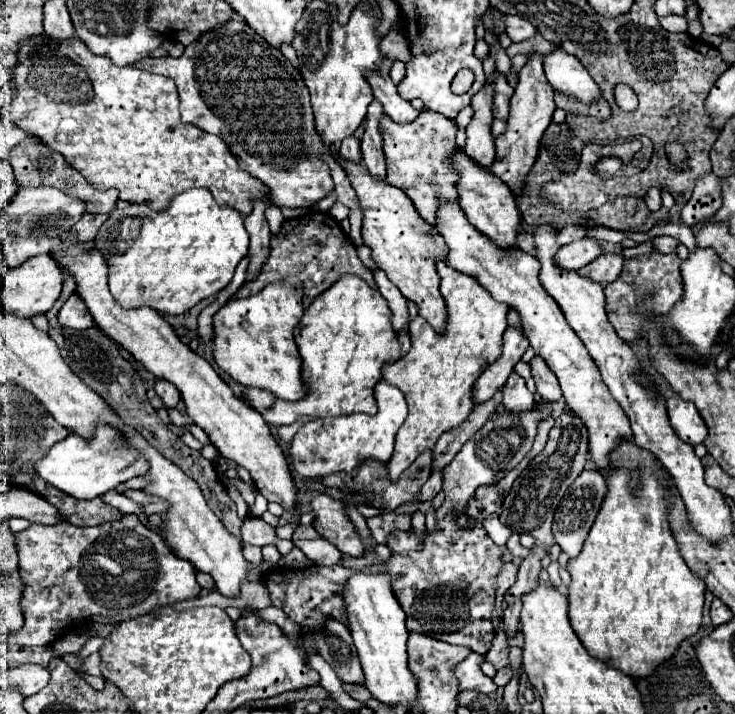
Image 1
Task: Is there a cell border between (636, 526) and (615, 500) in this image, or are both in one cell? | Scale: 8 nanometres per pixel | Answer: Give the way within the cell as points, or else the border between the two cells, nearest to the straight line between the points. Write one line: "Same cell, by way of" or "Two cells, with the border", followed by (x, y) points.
Same cell, by way of (630, 526), (607, 513)

